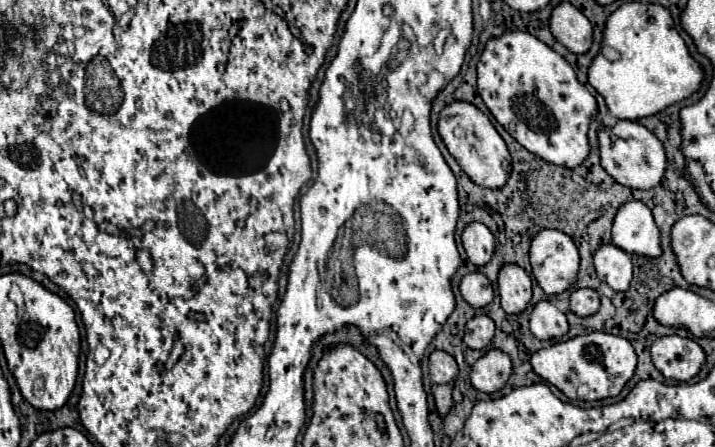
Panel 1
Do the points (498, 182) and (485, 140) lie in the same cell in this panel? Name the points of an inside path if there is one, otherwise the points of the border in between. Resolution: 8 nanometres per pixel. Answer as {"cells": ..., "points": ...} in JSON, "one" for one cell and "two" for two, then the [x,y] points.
{"cells":"one","points":[[494,161]]}

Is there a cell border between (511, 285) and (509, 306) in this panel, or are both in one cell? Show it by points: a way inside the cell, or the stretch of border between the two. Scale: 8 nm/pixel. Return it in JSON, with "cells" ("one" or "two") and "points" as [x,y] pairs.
{"cells":"one","points":[[506,296]]}

